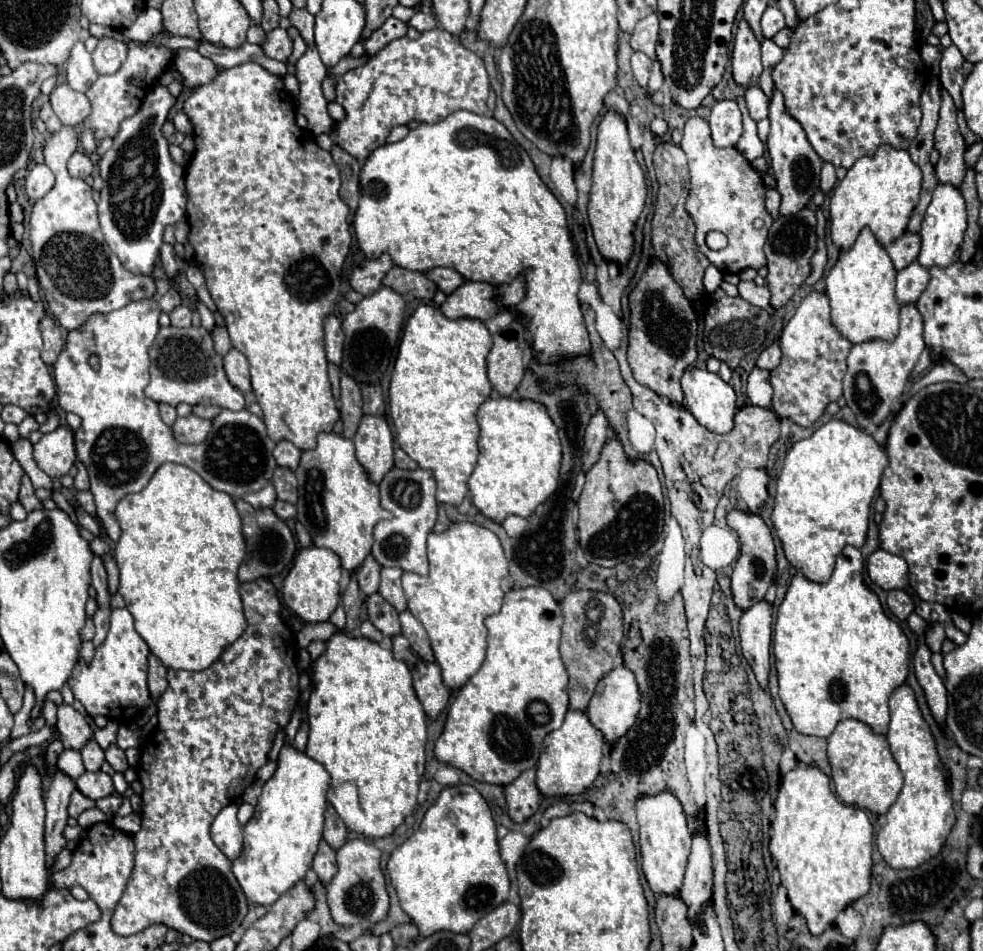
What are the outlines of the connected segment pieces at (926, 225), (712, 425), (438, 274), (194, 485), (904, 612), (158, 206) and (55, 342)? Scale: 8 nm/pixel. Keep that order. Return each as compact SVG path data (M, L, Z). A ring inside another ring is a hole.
M938 184L938 188L934 190L934 196L932 196L932 202L926 210L926 216L922 220L922 228L920 228L922 250L920 250L918 262L926 268L952 264L960 256L964 232L966 232L966 204L964 204L960 188L956 188L952 184Z
M688 368L682 376L682 392L684 392L684 406L704 428L716 434L726 434L732 430L736 412L736 392L718 374L712 374L706 368Z
M434 268L428 272L428 276L438 284L444 294L452 294L460 284L466 282L464 276L458 274L454 268Z
M162 464L142 492L128 494L118 502L116 518L122 528L122 536L114 548L120 568L118 592L134 618L136 632L166 668L206 670L246 630L236 576L246 558L246 542L232 496L214 490L186 466Z
M890 590L888 592L888 608L892 614L896 614L900 620L906 620L914 612L914 600L906 590Z
M156 86L142 100L140 110L120 124L112 148L100 160L100 176L104 180L98 204L100 228L124 268L138 276L152 276L164 228L186 220L184 168L170 158L170 144L160 130L172 106L174 98L170 92L164 86Z
M46 314L42 320L40 320L40 330L42 330L42 338L44 338L44 348L42 348L42 360L52 366L58 358L58 354L62 352L64 348L64 332L62 328L56 324L56 320Z

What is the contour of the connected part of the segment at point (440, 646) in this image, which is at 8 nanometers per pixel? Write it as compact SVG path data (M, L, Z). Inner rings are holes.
M456 522L442 534L428 534L428 576L412 572L402 574L402 588L408 598L408 610L424 624L436 662L442 668L444 684L458 690L478 672L486 656L484 618L498 614L504 598L502 578L508 576L508 564L500 540L488 528L476 522Z

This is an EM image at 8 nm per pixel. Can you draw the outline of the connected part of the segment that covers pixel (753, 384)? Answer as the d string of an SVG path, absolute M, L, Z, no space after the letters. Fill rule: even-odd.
M754 368L748 376L748 390L750 402L754 406L770 406L772 402L772 386L770 386L770 372L762 368Z

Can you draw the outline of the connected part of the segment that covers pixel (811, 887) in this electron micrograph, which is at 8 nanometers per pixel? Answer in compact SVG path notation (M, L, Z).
M800 764L782 776L774 808L776 814L770 824L770 854L776 860L794 910L806 918L810 932L822 934L830 924L834 924L840 910L870 890L874 828L862 808L838 800L830 790L830 778L814 764Z

